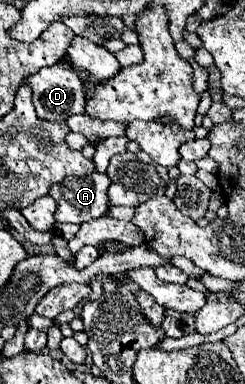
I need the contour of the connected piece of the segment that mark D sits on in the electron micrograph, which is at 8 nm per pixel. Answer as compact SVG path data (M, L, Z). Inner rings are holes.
M64 60L38 70L26 78L32 88L36 114L50 122L62 122L74 114L84 114L82 82L70 64Z

